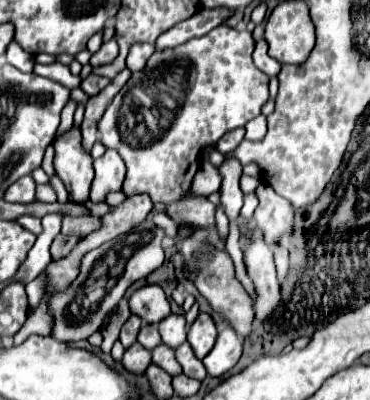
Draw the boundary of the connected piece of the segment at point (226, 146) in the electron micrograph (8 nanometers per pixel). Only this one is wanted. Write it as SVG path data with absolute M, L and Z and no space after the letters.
M243 127L225 133L225 135L217 141L217 149L219 149L219 151L233 151L233 149L243 141L243 135L245 135L245 129L243 129Z

